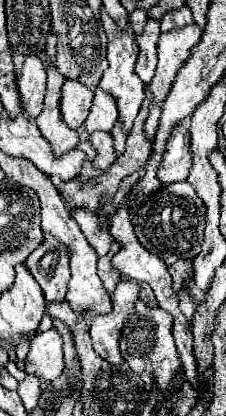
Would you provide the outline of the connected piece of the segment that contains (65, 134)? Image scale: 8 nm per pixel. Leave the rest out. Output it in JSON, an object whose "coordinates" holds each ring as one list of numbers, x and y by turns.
{"coordinates":[[41,50,37,56,41,58,47,72,47,94,43,102,43,112,37,116,35,122,41,134,53,144,53,152,61,156,79,144,79,132,65,126,61,118,61,86,65,84,65,76,55,70,55,64,49,62,49,58,45,58,45,50]]}

